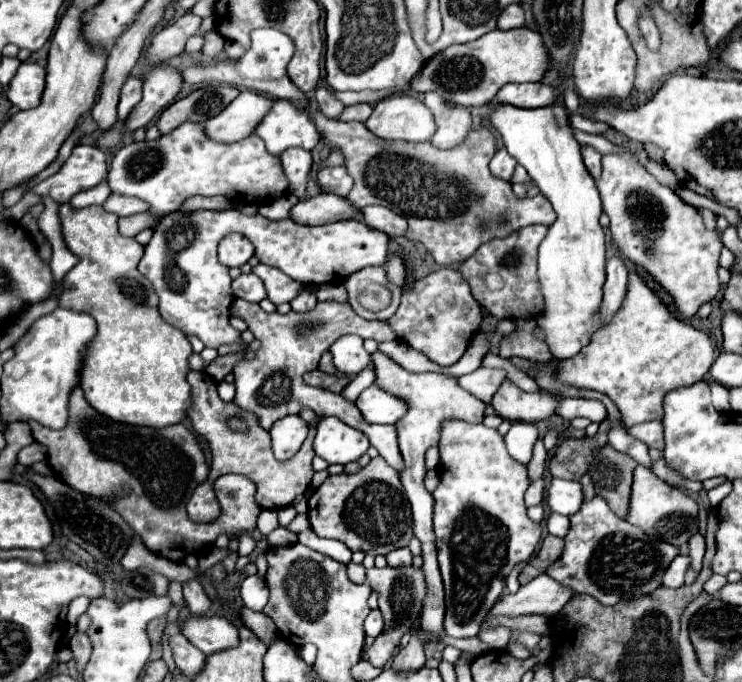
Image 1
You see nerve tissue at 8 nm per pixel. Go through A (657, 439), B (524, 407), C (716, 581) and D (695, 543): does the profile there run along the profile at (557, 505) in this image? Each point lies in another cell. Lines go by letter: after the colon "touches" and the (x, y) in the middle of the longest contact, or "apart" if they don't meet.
A: apart
B: apart
C: apart
D: apart

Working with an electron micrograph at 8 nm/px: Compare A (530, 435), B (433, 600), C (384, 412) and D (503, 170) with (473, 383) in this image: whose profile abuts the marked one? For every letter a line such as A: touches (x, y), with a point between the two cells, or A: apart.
A: apart
B: touches (470, 392)
C: apart
D: apart

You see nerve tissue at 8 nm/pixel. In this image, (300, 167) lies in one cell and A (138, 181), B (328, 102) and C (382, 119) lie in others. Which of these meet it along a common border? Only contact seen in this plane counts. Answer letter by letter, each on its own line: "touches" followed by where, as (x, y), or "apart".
A: touches (284, 174)
B: apart
C: apart

